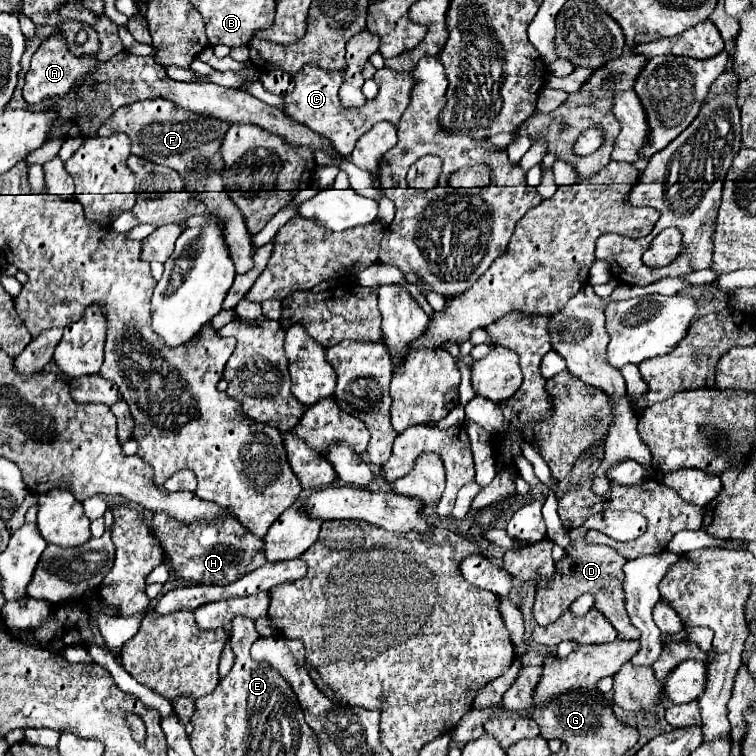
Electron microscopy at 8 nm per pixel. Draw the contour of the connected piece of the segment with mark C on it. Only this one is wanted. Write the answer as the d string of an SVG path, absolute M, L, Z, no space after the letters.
M305 66L303 70L299 70L295 74L295 90L287 96L283 96L285 102L285 112L289 118L311 126L315 132L327 136L333 142L333 148L343 154L349 156L355 148L355 142L371 130L373 124L381 122L381 120L389 120L393 124L399 122L401 114L405 112L407 104L409 104L409 94L413 88L413 78L409 74L399 74L393 72L389 68L381 68L375 72L375 82L379 84L379 94L375 100L365 102L361 108L353 108L353 110L343 110L339 104L339 86L343 82L343 74L341 72L325 72L321 68L315 66Z

